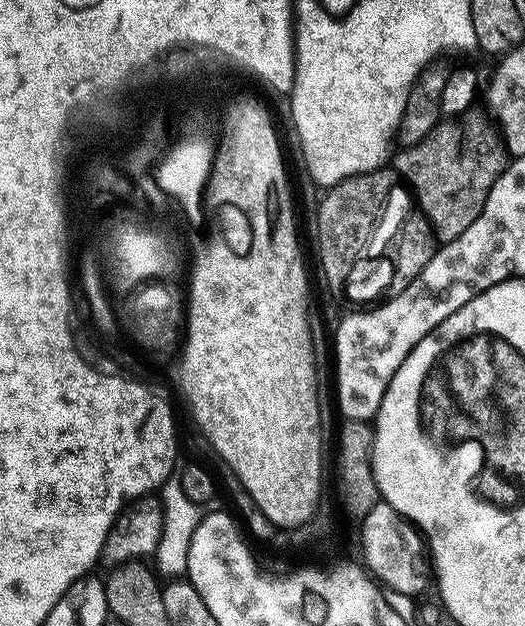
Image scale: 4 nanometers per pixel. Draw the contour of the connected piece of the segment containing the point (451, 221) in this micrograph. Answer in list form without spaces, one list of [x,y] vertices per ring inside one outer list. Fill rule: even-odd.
[[[478,109],[465,111],[458,121],[440,121],[424,139],[404,146],[402,148],[404,151],[394,152],[393,166],[398,171],[400,180],[409,188],[418,210],[430,221],[440,240],[446,241],[461,237],[461,233],[465,233],[465,229],[469,229],[469,225],[477,221],[481,209],[485,209],[485,201],[493,185],[507,170],[509,151],[496,124],[492,123]]]

